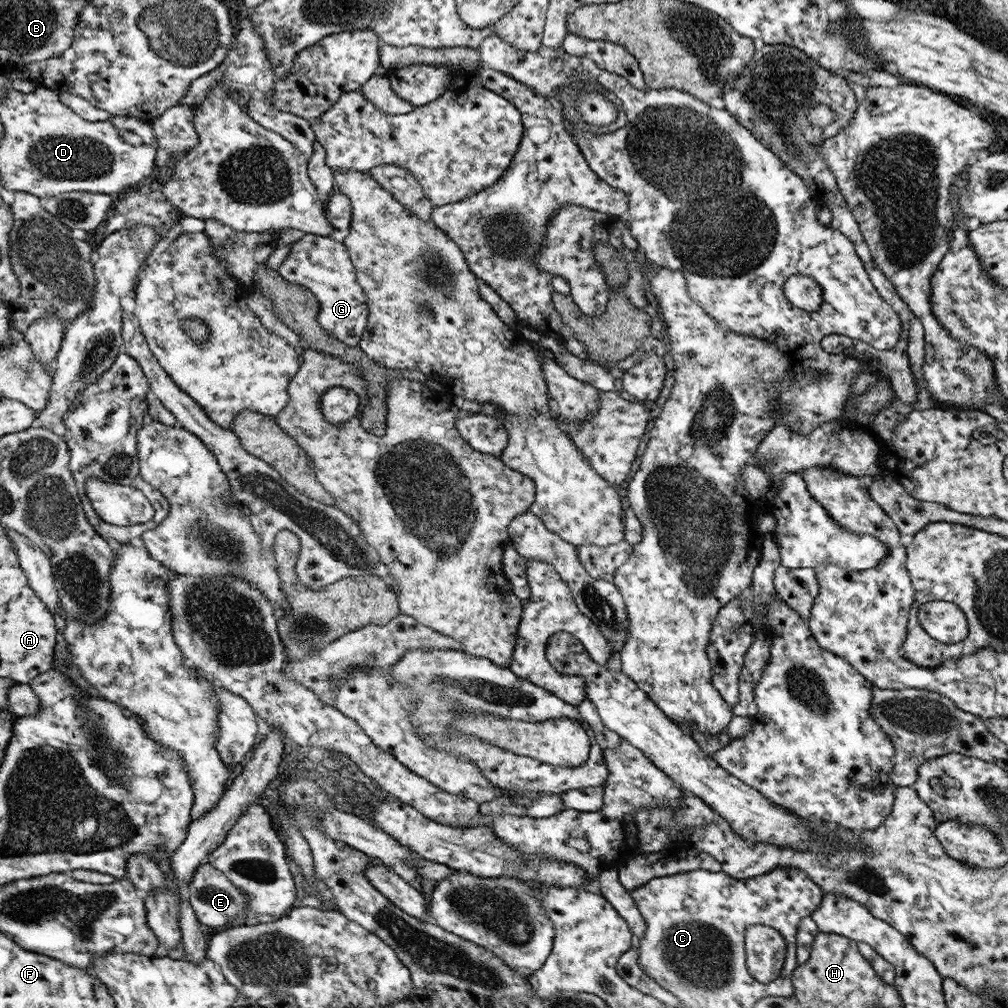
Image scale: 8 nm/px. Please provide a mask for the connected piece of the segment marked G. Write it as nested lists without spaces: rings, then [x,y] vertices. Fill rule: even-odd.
[[[304,234],[290,248],[290,255],[286,261],[282,262],[277,269],[278,274],[286,283],[290,285],[298,285],[308,289],[310,293],[314,293],[317,301],[321,302],[321,314],[319,322],[329,336],[337,338],[340,342],[346,343],[346,346],[356,346],[361,342],[363,334],[368,330],[369,305],[365,292],[362,291],[361,284],[357,282],[356,268],[353,266],[352,260],[349,258],[348,248],[339,238],[316,234]]]

